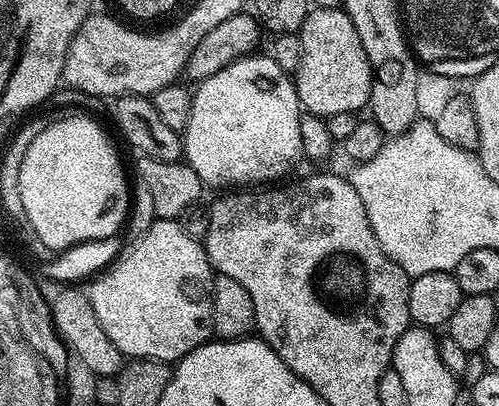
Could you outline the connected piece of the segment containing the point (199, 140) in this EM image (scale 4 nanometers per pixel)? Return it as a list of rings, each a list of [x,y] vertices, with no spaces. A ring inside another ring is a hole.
[[[261,53],[243,55],[241,59],[236,59],[230,65],[226,65],[226,69],[222,69],[218,73],[214,73],[209,79],[203,80],[203,82],[197,86],[200,88],[195,88],[192,96],[192,108],[190,109],[190,121],[182,133],[182,155],[188,166],[194,169],[194,173],[198,173],[201,184],[208,186],[209,183],[212,187],[224,187],[220,189],[240,189],[245,185],[268,185],[273,181],[283,180],[280,178],[282,178],[296,162],[301,162],[304,154],[304,150],[302,149],[302,125],[300,124],[302,108],[300,106],[300,98],[296,92],[293,76],[278,66],[277,63],[272,60],[271,54],[260,54]]]

